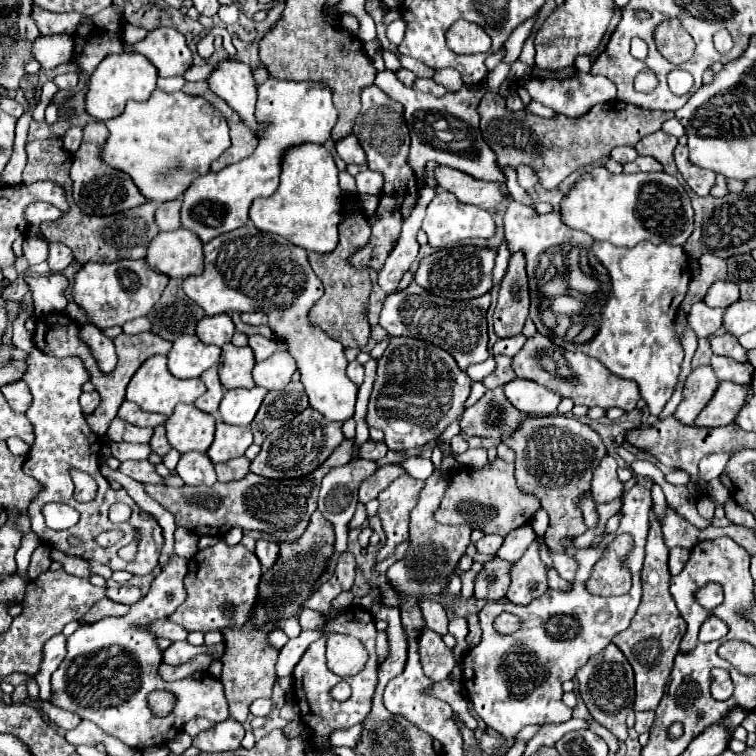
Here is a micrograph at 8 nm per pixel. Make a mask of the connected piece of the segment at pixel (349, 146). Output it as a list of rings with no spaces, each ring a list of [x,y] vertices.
[[[347,135],[337,141],[337,153],[345,163],[365,163],[365,151],[355,139],[355,135]]]

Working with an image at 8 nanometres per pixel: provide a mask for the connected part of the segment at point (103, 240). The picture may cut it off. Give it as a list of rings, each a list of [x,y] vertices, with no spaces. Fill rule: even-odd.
[[[73,199],[69,205],[71,205],[69,213],[63,213],[57,221],[43,223],[41,227],[47,241],[65,243],[69,249],[73,249],[73,255],[79,263],[87,263],[87,261],[111,263],[115,259],[143,259],[151,239],[159,233],[159,227],[155,223],[157,205],[153,201],[117,215],[107,215],[107,217],[83,215],[83,211],[79,211]]]

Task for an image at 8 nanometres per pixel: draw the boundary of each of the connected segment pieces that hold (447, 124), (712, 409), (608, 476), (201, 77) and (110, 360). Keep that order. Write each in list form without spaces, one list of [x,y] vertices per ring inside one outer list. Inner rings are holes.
[[[381,71],[377,73],[375,85],[385,91],[391,99],[403,105],[405,119],[411,133],[411,153],[409,153],[409,165],[413,167],[415,175],[421,175],[421,169],[427,165],[427,161],[435,161],[439,165],[447,165],[453,169],[459,169],[475,179],[487,179],[497,181],[501,187],[505,187],[505,179],[497,167],[495,153],[487,147],[487,143],[481,137],[479,131],[479,113],[477,105],[485,93],[485,87],[467,87],[463,85],[461,91],[449,93],[445,97],[435,97],[431,93],[419,93],[411,87],[403,85],[393,71]]]
[[[721,381],[715,397],[697,415],[695,425],[697,427],[721,427],[721,425],[733,423],[745,403],[745,395],[747,395],[747,385]]]
[[[605,457],[593,472],[591,481],[591,495],[593,501],[609,503],[623,495],[623,483],[617,477],[617,463],[613,457]]]
[[[201,65],[201,67],[189,67],[185,71],[185,79],[187,81],[205,81],[207,75],[211,75],[211,71],[215,69],[215,65]]]
[[[79,323],[79,337],[83,339],[83,343],[89,345],[89,351],[97,361],[97,367],[103,373],[111,373],[117,365],[117,353],[113,341],[105,337],[103,331],[91,323]]]

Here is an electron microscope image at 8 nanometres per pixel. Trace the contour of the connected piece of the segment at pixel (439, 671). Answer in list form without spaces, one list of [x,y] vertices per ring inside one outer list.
[[[425,629],[418,642],[423,671],[433,681],[445,681],[449,677],[451,669],[457,665],[453,651],[445,645],[441,635],[431,629]]]

